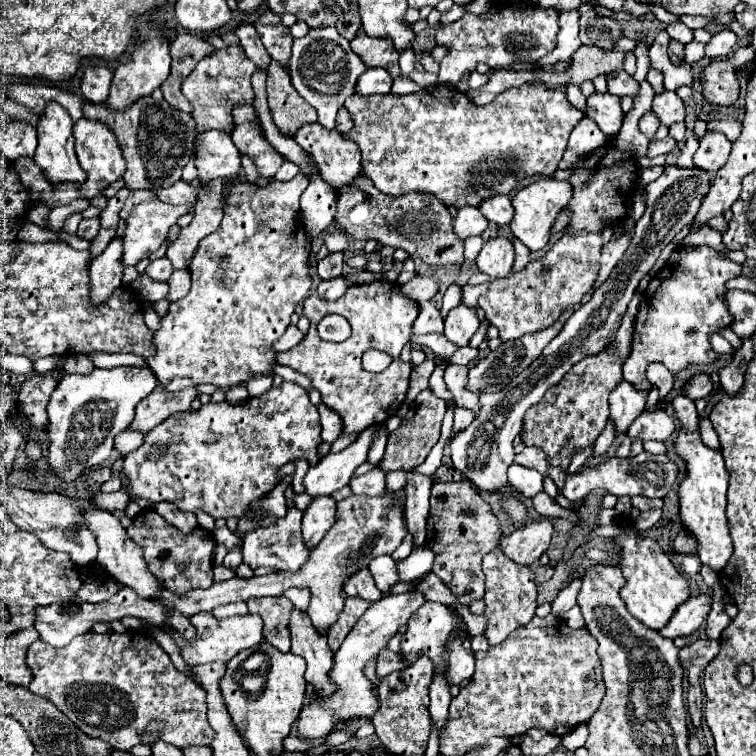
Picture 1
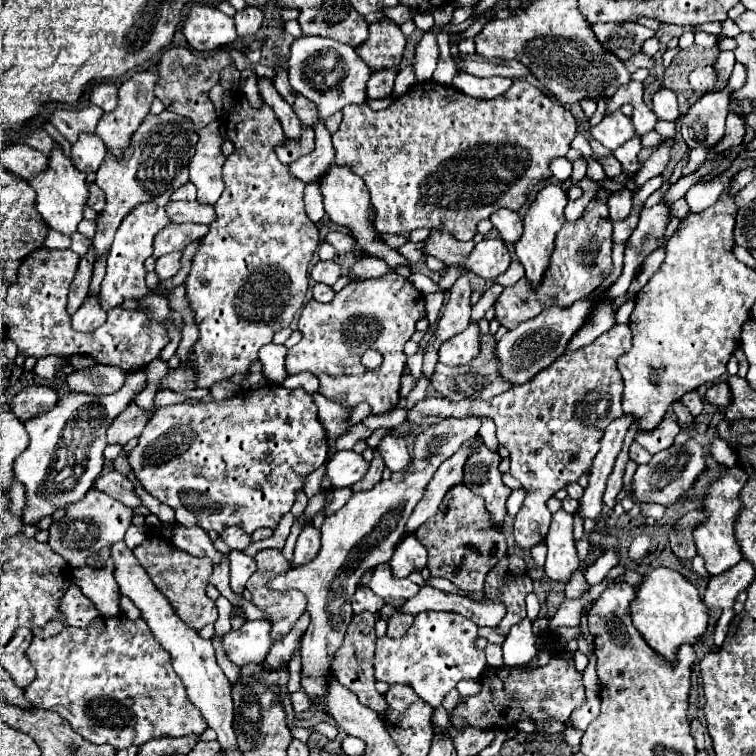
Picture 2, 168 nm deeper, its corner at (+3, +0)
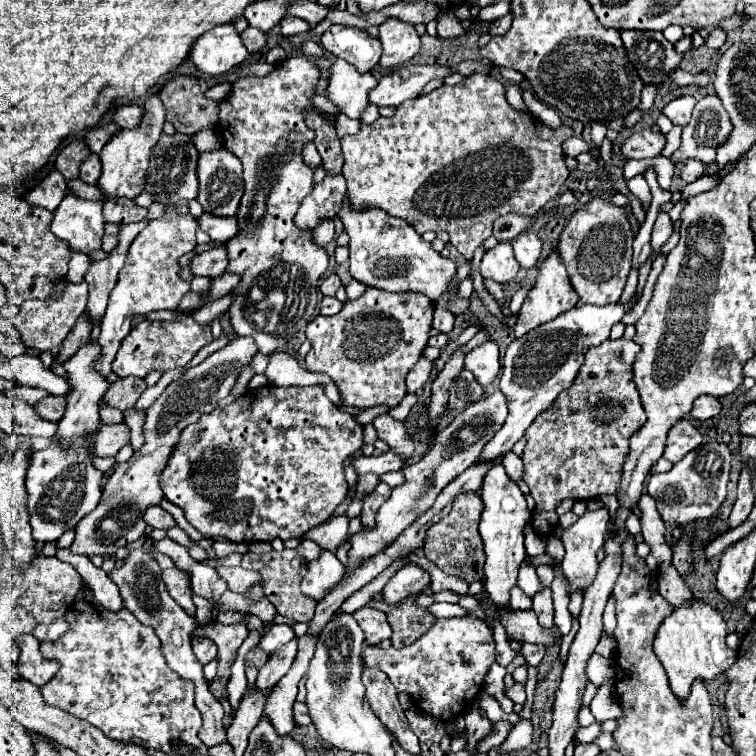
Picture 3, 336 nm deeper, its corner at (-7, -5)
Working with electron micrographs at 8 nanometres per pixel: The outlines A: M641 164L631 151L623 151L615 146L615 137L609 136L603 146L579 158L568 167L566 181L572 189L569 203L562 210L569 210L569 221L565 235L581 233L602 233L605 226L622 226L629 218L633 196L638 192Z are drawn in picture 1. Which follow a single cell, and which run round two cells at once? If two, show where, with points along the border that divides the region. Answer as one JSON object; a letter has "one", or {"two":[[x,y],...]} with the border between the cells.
{"A":"one"}

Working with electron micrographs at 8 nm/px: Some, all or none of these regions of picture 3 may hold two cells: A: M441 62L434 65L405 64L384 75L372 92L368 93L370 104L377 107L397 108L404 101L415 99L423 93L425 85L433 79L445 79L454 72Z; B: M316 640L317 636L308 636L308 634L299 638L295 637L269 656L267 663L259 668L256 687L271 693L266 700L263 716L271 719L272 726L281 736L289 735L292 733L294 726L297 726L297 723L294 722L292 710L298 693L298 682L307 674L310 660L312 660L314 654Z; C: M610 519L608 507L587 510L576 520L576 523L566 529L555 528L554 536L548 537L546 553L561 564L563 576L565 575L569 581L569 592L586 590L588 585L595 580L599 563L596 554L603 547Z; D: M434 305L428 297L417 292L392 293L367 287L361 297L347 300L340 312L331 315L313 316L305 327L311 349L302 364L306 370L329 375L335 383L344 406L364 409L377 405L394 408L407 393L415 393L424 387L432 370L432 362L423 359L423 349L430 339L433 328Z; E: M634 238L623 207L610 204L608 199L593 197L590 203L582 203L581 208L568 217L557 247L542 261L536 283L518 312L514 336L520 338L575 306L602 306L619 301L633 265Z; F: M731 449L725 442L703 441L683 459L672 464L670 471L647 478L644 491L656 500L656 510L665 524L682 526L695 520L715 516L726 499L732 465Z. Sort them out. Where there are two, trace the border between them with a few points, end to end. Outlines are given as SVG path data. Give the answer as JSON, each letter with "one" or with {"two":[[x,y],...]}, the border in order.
{"A":"one","B":{"two":[[299,638],[297,651],[291,666],[275,683],[271,692]]},"C":{"two":[[554,536],[560,540],[564,548],[561,563]]},"D":{"two":[[421,356],[405,377],[404,384],[407,392]]},"E":{"two":[[557,246],[559,257],[564,265],[569,282],[577,294],[577,305]]},"F":"one"}

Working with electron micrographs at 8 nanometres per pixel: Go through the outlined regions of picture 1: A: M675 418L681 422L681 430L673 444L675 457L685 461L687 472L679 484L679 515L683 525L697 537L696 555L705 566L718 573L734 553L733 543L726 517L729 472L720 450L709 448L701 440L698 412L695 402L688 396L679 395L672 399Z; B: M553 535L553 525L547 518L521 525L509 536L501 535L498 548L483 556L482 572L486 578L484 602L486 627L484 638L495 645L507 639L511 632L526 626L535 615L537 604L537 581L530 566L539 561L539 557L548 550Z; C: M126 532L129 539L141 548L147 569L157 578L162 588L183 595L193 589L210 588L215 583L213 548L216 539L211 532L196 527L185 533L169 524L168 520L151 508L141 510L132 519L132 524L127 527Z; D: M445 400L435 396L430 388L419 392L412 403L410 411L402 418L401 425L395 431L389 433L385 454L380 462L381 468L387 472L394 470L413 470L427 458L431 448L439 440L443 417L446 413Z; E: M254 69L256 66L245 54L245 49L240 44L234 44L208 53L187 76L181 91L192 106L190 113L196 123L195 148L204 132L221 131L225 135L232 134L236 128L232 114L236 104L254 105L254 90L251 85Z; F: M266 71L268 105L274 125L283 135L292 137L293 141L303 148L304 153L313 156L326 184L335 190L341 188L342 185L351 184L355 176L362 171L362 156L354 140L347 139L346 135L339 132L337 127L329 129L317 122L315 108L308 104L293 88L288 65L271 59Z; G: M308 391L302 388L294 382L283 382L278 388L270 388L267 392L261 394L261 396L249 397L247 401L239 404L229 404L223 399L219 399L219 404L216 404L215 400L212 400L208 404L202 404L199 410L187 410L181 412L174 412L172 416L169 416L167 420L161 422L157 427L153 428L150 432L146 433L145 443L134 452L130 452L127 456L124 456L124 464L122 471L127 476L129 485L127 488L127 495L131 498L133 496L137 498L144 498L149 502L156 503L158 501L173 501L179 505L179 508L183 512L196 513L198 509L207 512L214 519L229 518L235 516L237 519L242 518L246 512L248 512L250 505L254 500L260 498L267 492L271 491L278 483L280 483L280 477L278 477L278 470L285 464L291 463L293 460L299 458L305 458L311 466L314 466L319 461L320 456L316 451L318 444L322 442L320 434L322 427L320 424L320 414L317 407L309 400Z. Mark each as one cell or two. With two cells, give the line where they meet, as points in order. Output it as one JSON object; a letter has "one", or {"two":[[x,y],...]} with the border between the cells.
{"A":"one","B":{"two":[[498,547],[514,562],[529,567]]},"C":"one","D":"one","E":"one","F":{"two":[[316,121],[303,123],[293,133],[293,136]]},"G":"one"}

